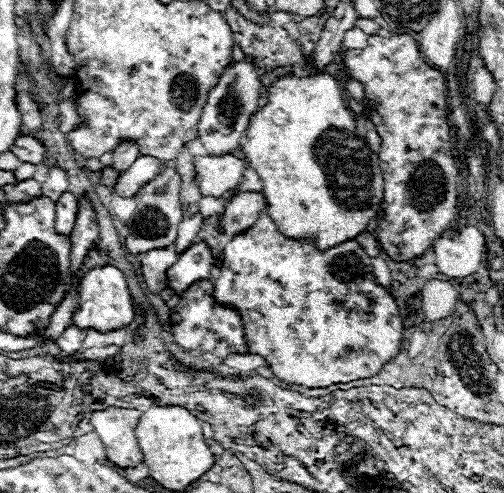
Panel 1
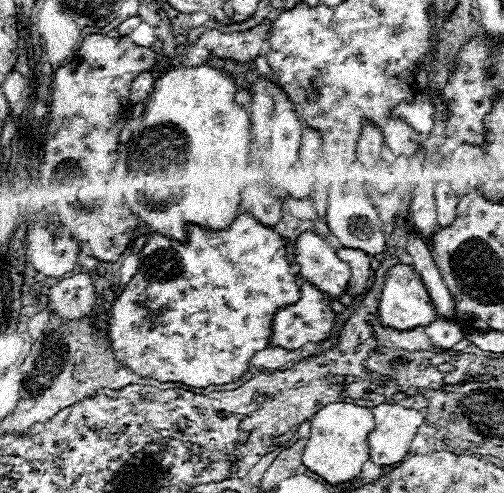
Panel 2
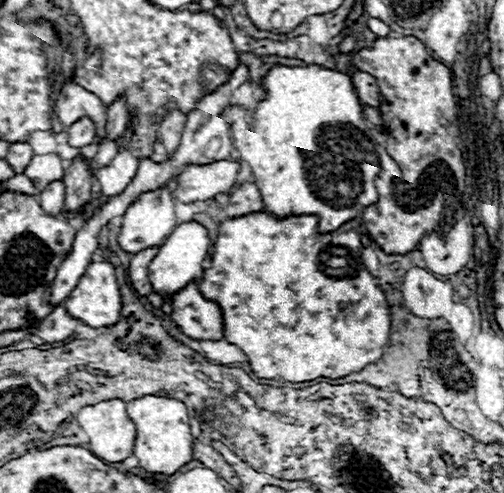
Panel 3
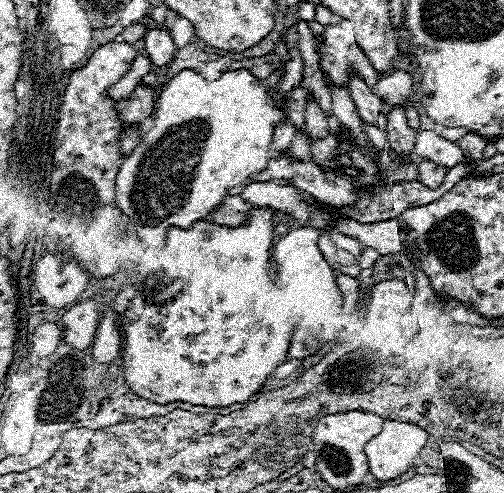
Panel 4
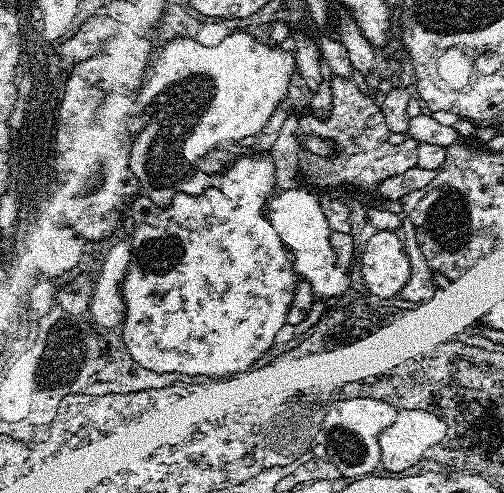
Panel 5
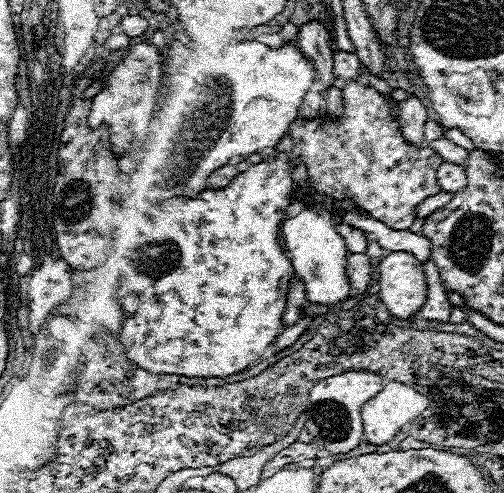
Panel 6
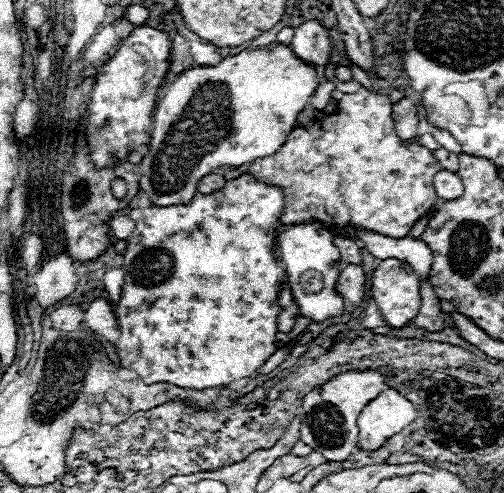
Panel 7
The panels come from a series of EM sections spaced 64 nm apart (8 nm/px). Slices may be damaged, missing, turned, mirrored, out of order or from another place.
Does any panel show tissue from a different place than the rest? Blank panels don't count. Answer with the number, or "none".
none

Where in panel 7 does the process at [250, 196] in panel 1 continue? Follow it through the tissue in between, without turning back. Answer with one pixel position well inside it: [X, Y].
[213, 182]

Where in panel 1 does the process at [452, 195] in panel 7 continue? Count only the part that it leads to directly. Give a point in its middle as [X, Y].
[66, 208]

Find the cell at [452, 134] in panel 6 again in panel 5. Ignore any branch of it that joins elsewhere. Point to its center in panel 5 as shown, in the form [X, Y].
[448, 120]

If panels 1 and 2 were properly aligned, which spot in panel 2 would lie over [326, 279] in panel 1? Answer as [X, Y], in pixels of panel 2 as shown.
[184, 278]

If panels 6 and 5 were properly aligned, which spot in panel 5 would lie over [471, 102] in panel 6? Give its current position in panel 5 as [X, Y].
[453, 78]

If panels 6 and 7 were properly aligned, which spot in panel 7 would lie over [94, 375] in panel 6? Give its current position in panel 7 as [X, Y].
[90, 386]

